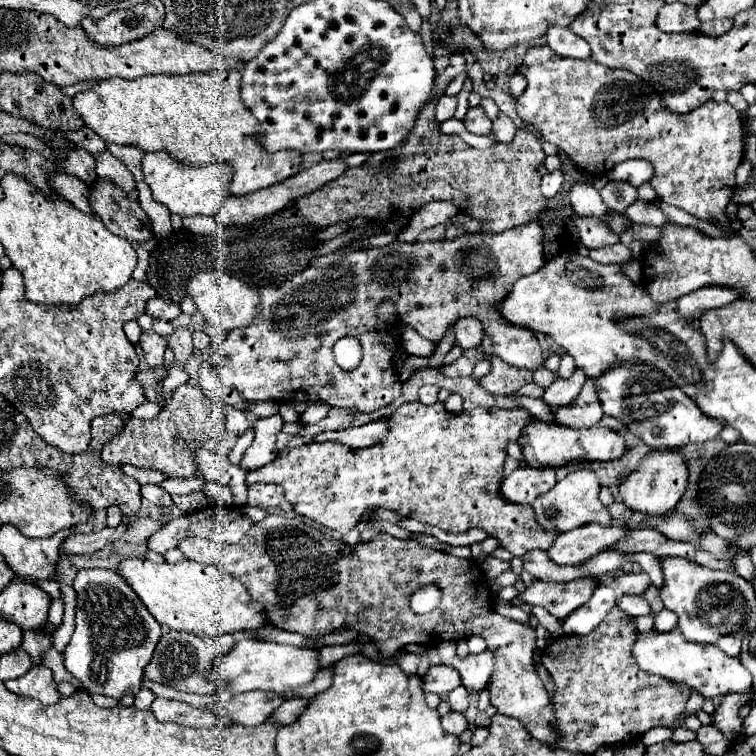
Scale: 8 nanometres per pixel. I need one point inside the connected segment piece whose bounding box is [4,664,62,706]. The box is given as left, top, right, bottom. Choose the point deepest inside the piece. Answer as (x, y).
(38, 683)

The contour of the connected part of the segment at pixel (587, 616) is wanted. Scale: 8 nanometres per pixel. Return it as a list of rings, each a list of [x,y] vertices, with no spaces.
[[[598,586],[594,590],[592,598],[586,604],[582,604],[580,608],[576,608],[572,612],[572,616],[568,616],[564,620],[564,632],[576,634],[576,636],[586,636],[616,606],[616,598],[618,598],[618,592],[612,586]]]

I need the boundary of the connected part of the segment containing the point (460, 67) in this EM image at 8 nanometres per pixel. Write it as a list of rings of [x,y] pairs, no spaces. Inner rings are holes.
[[[454,52],[450,56],[450,64],[446,66],[446,70],[436,78],[434,82],[434,90],[432,90],[432,96],[434,94],[444,94],[444,88],[460,74],[466,70],[466,58],[460,54],[460,52]]]

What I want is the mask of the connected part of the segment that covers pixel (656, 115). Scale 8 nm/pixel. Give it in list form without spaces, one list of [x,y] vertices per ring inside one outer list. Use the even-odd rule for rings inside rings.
[[[548,46],[528,48],[520,72],[528,78],[528,88],[516,102],[518,116],[532,124],[544,140],[556,144],[564,154],[568,154],[584,172],[600,176],[624,160],[644,158],[654,166],[652,180],[656,198],[682,208],[700,220],[716,220],[722,226],[722,232],[732,230],[726,206],[736,192],[734,172],[744,158],[744,120],[736,108],[730,104],[702,104],[686,114],[668,112],[660,92],[640,76],[620,68],[604,68],[592,58],[562,58]]]

